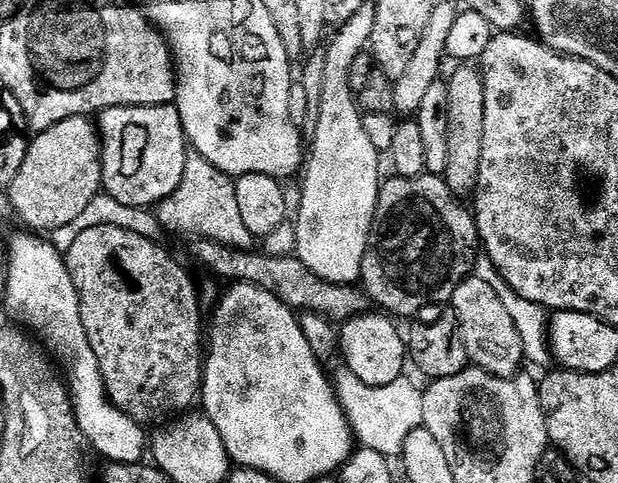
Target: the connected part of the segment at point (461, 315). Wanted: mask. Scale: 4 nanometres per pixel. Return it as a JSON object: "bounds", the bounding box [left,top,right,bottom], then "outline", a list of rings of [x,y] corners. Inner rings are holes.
{"bounds":[450,275,526,377],"outline":[[[470,275],[454,291],[450,302],[451,312],[457,325],[460,326],[460,337],[468,352],[469,362],[477,369],[485,369],[495,377],[514,377],[521,372],[526,358],[522,351],[522,338],[518,335],[518,327],[514,327],[514,319],[510,319],[506,306],[498,300],[490,283],[482,283],[475,275]]]}

